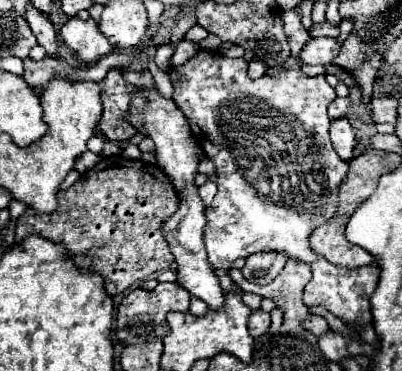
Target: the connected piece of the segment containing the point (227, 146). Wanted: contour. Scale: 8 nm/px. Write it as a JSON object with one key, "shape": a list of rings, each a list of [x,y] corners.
{"shape":[[[200,50],[196,58],[192,58],[190,62],[186,62],[184,66],[176,68],[180,74],[182,74],[182,80],[178,80],[174,84],[174,96],[172,100],[176,102],[176,106],[184,112],[184,116],[188,118],[188,124],[194,132],[194,136],[198,140],[202,140],[202,150],[206,152],[208,158],[214,160],[216,164],[216,174],[218,174],[218,194],[216,198],[212,200],[212,204],[206,208],[206,216],[208,216],[208,224],[206,224],[206,230],[204,230],[204,242],[206,242],[206,250],[208,250],[208,260],[214,268],[224,268],[224,270],[230,270],[232,262],[236,258],[248,258],[250,254],[254,252],[264,252],[264,250],[272,250],[272,252],[282,252],[286,254],[288,258],[294,258],[302,264],[308,264],[312,268],[312,280],[306,284],[304,292],[302,292],[302,302],[310,308],[310,306],[322,306],[326,308],[328,312],[332,312],[334,316],[338,316],[340,320],[348,322],[350,326],[356,326],[356,328],[366,328],[372,324],[372,316],[370,316],[370,296],[372,292],[376,290],[376,284],[378,284],[378,278],[380,278],[380,268],[376,264],[370,264],[370,266],[362,266],[362,268],[340,268],[340,266],[334,266],[330,264],[328,260],[324,260],[322,256],[314,254],[310,244],[308,244],[308,236],[326,220],[330,220],[338,208],[338,192],[340,192],[340,184],[346,180],[346,172],[348,172],[348,164],[340,160],[340,156],[334,152],[332,148],[332,142],[328,138],[328,128],[330,128],[330,118],[328,118],[328,104],[336,98],[336,92],[334,88],[324,80],[324,76],[306,76],[302,74],[302,70],[286,70],[286,72],[280,72],[278,76],[262,76],[258,80],[250,80],[246,70],[248,70],[248,60],[246,58],[224,58],[220,56],[218,52],[208,52],[208,50]]]}

